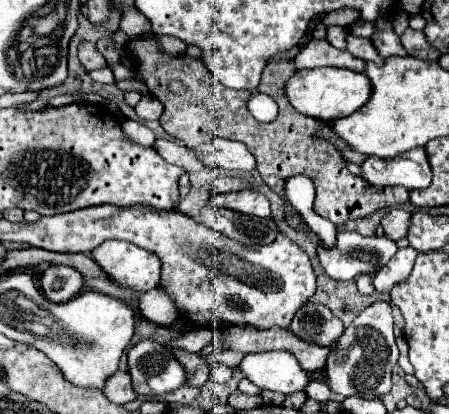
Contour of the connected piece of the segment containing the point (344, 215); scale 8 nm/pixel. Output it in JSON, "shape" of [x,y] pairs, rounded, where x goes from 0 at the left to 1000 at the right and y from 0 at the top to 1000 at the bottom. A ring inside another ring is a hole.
{"shape":[[[247,77],[243,97],[252,101],[265,135],[287,135],[301,145],[305,193],[323,198],[332,222],[341,232],[350,232],[350,242],[363,251],[367,266],[363,266],[363,280],[354,285],[354,295],[372,324],[403,338],[416,357],[434,357],[439,348],[452,348],[457,338],[474,338],[474,333],[532,338],[550,353],[550,362],[572,386],[572,406],[577,406],[586,440],[617,473],[626,473],[630,488],[639,493],[639,502],[630,502],[635,536],[648,551],[657,551],[661,560],[679,565],[684,541],[679,541],[675,522],[657,502],[644,498],[639,473],[635,473],[635,440],[661,420],[675,420],[697,435],[702,459],[706,459],[697,507],[710,522],[742,536],[751,551],[764,551],[782,531],[817,527],[817,522],[835,517],[840,507],[853,507],[853,502],[866,502],[866,498],[911,483],[911,464],[898,449],[840,454],[840,449],[822,444],[813,430],[786,425],[773,411],[773,391],[768,391],[764,372],[733,338],[710,329],[719,295],[661,271],[644,251],[644,237],[635,227],[635,208],[639,208],[639,193],[661,174],[661,159],[653,145],[604,150],[586,169],[586,188],[577,198],[572,222],[599,227],[621,256],[621,280],[608,295],[586,300],[586,295],[572,295],[550,261],[550,242],[559,237],[559,227],[555,222],[523,222],[523,217],[510,217],[497,203],[488,203],[488,193],[479,193],[479,184],[470,184],[470,169],[461,164],[461,155],[448,140],[430,140],[416,130],[385,135],[385,130],[367,126],[354,106],[354,87],[345,87],[345,82],[314,87],[314,92],[287,92],[278,106],[265,106],[252,97],[252,77]],[[381,193],[403,193],[412,208],[412,222],[381,227],[376,222]]]}

